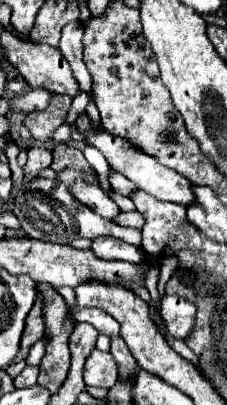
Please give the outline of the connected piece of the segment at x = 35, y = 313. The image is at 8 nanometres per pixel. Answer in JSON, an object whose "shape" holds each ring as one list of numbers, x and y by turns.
{"shape":[[37,292,37,300,27,316,27,324,25,324,25,332,23,332,23,338,21,338,21,352,17,356,17,362,19,360,25,360,27,354,29,354,29,348,43,336,45,332,45,316,43,316,43,306,45,306,45,300,43,300,43,294]]}

